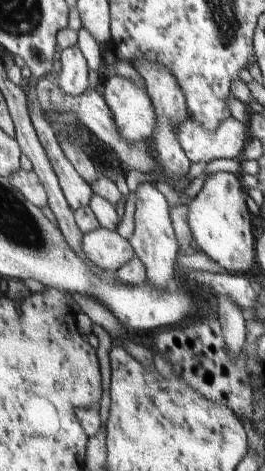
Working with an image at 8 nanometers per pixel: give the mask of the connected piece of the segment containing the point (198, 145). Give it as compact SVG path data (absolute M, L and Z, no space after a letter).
M232 116L225 119L216 131L206 131L197 123L185 119L177 131L177 141L194 163L208 163L212 159L240 159L249 140L246 123Z

